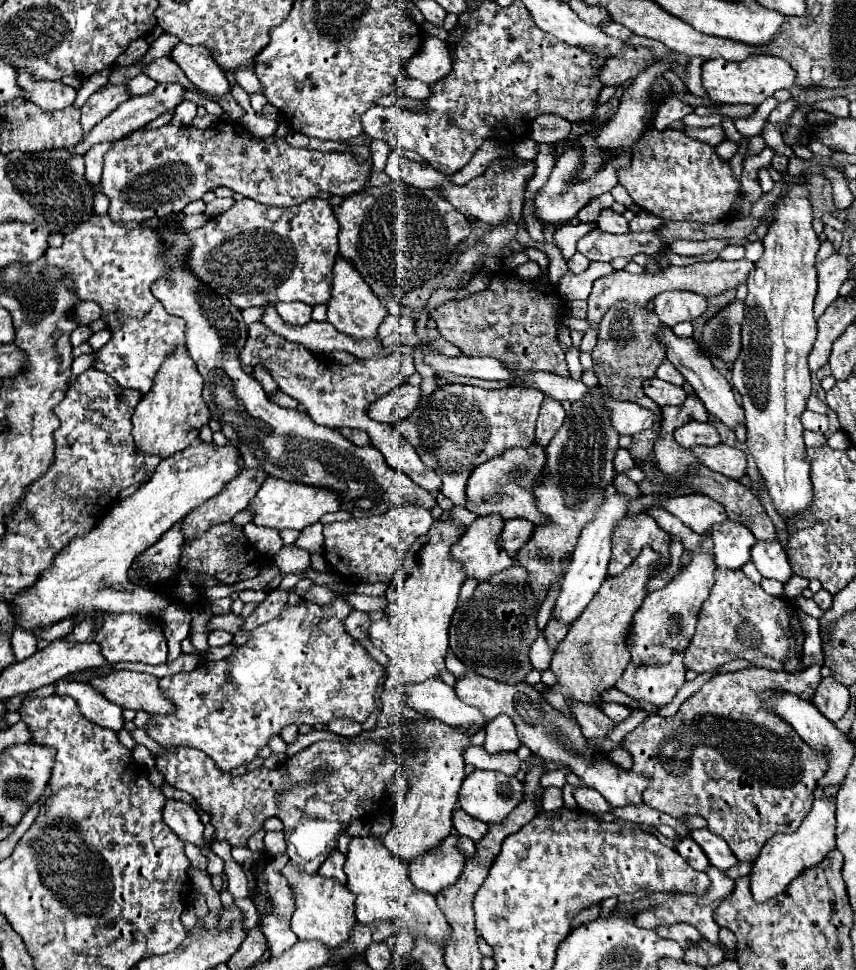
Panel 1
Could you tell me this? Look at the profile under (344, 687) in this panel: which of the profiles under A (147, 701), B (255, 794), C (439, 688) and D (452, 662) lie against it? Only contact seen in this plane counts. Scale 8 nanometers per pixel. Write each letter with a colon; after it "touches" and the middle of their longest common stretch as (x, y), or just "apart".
A: touches (167, 699)
B: touches (201, 751)
C: apart
D: apart

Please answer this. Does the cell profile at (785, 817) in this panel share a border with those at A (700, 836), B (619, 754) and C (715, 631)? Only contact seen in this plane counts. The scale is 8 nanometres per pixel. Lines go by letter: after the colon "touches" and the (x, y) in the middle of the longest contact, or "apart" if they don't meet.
A: touches (725, 841)
B: touches (629, 753)
C: touches (777, 670)

